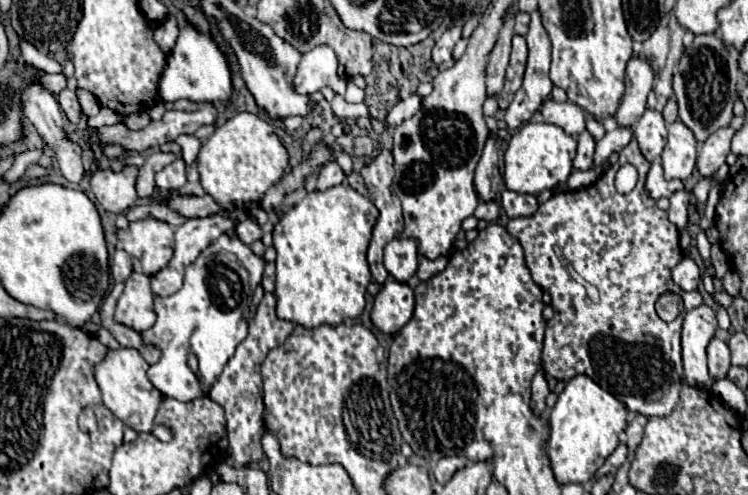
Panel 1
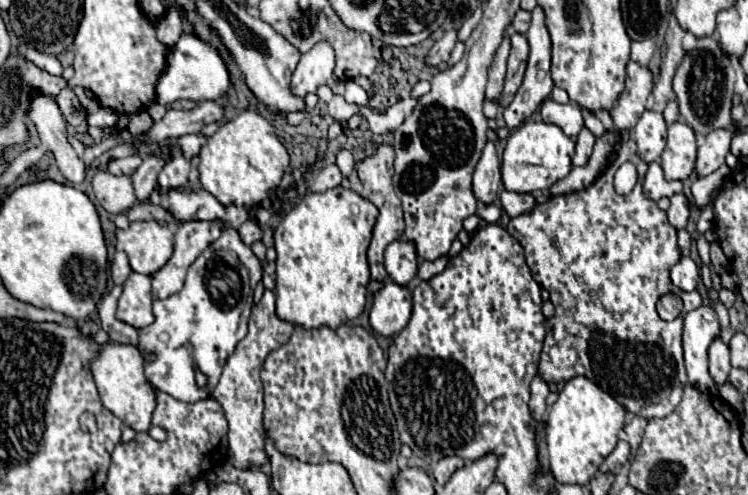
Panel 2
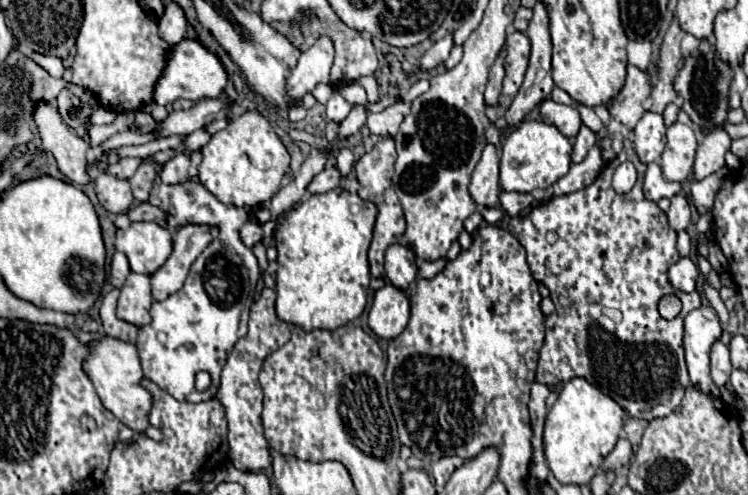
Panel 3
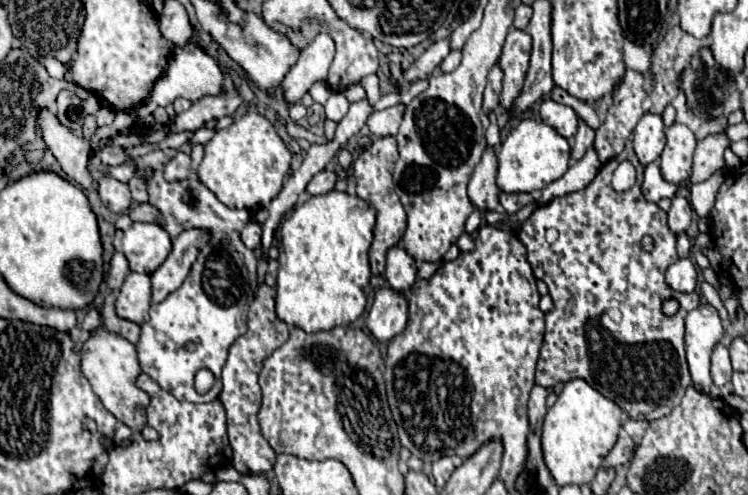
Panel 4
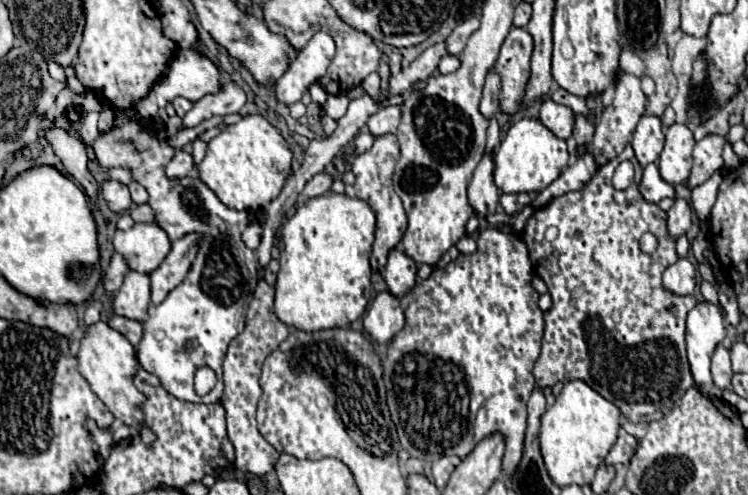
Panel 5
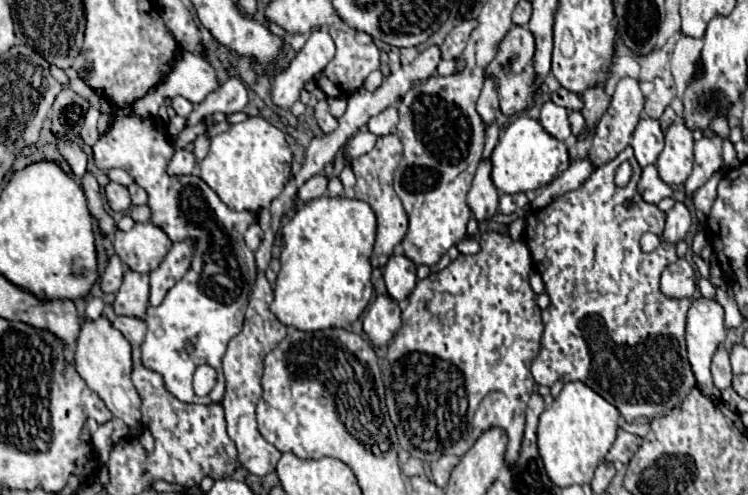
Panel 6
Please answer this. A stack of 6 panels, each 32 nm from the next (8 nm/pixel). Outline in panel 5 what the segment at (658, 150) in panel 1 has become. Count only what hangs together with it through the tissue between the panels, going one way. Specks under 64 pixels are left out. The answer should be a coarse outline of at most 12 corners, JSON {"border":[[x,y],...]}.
{"border":[[642,116],[632,148],[640,166],[658,160],[664,148],[662,122]]}

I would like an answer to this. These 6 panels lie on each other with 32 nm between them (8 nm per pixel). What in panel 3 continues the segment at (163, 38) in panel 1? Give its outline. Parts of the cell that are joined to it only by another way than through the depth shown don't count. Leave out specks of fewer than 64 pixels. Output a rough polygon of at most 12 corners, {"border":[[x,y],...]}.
{"border":[[168,2],[158,20],[160,36],[180,44],[188,36],[188,20],[176,2]]}

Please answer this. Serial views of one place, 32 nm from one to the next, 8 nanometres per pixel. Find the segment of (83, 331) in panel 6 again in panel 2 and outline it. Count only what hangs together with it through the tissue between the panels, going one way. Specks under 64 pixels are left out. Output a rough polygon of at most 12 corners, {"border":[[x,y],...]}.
{"border":[[130,344],[90,362],[102,404],[132,430],[152,426],[154,390]]}

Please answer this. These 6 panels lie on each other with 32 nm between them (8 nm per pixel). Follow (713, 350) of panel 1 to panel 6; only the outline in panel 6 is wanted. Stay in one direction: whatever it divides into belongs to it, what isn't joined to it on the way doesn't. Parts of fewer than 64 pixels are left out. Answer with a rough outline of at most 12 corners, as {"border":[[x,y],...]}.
{"border":[[720,346],[712,358],[718,390],[730,388],[732,370],[728,352]]}

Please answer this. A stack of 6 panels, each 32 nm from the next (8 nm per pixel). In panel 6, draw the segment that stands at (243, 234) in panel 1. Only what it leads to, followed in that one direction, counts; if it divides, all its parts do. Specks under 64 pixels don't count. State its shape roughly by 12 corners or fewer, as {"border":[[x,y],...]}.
{"border":[[258,224],[246,230],[246,246],[256,252],[262,236],[262,228]]}

